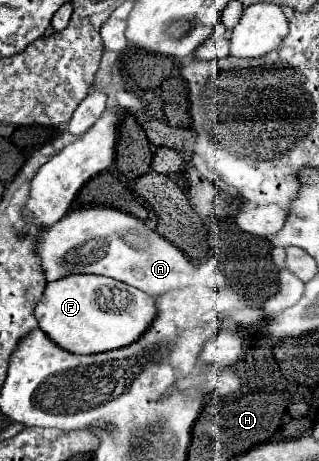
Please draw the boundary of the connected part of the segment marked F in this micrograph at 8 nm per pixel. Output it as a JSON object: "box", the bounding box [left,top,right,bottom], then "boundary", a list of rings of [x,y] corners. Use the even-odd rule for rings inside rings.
{"box":[34,274,158,354],"boundary":[[[74,274],[50,282],[42,300],[36,304],[34,314],[38,328],[62,350],[72,354],[100,354],[118,350],[120,346],[130,346],[136,338],[142,338],[154,322],[158,310],[156,298],[134,286],[106,276]]]}

